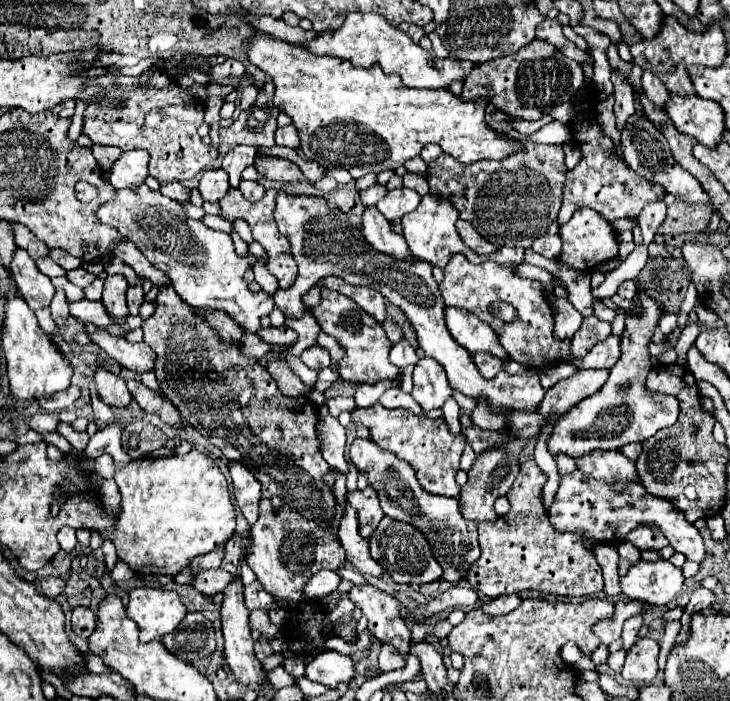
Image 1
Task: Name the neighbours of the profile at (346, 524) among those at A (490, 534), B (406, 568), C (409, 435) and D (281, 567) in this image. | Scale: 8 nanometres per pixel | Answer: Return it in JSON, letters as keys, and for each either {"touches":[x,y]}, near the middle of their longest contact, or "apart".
{"A":"apart","B":{"touches":[373,557]},"C":"apart","D":{"touches":[341,546]}}

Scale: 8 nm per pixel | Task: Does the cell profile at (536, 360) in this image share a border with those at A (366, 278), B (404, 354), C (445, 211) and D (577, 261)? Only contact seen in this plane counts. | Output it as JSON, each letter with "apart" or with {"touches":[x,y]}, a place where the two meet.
{"A":{"touches":[441,296]},"B":"apart","C":{"touches":[477,263]},"D":"apart"}

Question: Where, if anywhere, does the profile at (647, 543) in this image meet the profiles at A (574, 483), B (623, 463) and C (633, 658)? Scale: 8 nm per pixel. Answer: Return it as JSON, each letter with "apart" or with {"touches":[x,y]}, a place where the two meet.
{"A":{"touches":[653,525]},"B":"apart","C":"apart"}

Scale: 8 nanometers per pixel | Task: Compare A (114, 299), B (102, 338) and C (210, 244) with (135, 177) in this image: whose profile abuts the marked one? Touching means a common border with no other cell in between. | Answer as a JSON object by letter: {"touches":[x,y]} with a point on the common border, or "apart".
{"A":"apart","B":"apart","C":{"touches":[129,187]}}

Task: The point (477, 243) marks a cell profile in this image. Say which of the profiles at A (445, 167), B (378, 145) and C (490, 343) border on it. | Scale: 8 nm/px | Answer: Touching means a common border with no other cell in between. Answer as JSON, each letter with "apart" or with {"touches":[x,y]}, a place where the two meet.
{"A":{"touches":[479,232]},"B":"apart","C":"apart"}

